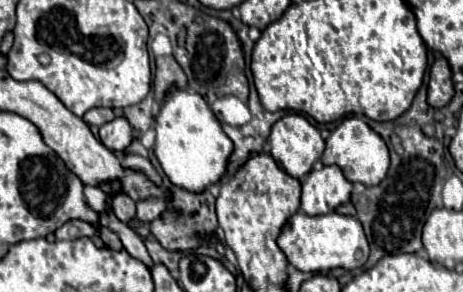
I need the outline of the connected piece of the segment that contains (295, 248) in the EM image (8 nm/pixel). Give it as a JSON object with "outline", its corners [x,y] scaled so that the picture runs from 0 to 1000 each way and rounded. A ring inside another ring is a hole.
{"outline":[[[644,723],[609,781],[600,846],[618,887],[657,935],[708,935],[726,914],[769,921],[795,894],[795,825],[778,757],[752,736],[730,736],[721,723],[683,743],[665,743],[661,729]]]}

